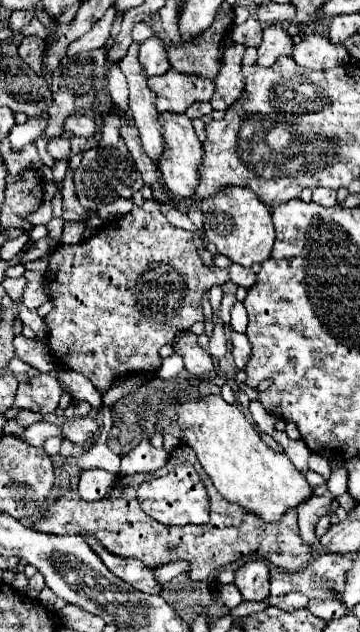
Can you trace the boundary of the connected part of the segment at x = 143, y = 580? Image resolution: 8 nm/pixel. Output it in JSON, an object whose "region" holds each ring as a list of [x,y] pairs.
{"region":[[[84,535],[84,539],[90,543],[90,547],[96,551],[96,555],[104,561],[104,565],[122,581],[130,583],[132,587],[136,587],[138,591],[144,591],[144,593],[162,591],[162,583],[158,583],[158,579],[154,577],[154,571],[150,567],[140,563],[138,559],[120,559],[116,555],[108,555],[108,551],[104,551],[100,547],[100,543],[96,543],[96,539],[92,539],[92,535]]]}

